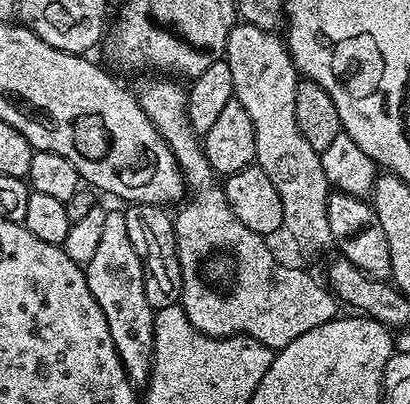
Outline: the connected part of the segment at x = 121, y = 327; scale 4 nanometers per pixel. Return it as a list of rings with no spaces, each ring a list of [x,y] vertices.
[[[106,212],[103,232],[89,264],[84,266],[87,287],[95,295],[95,303],[103,307],[107,315],[107,327],[111,327],[111,339],[119,351],[119,359],[134,386],[149,384],[149,373],[153,370],[153,314],[145,294],[145,268],[141,265],[135,247],[131,247],[131,235],[127,235],[127,219],[124,212]]]

